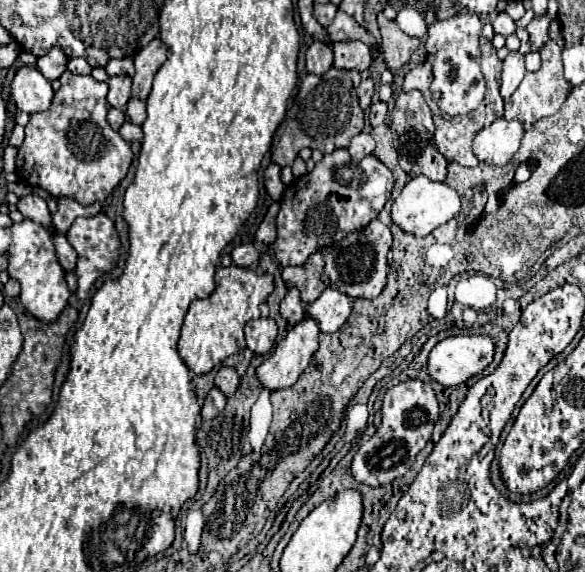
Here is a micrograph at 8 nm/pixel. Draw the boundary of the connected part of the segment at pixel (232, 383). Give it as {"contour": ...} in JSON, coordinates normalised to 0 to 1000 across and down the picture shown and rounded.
{"contour":[[[378,642],[368,656],[368,677],[374,677],[388,694],[395,694],[409,677],[409,656],[398,642]]]}

